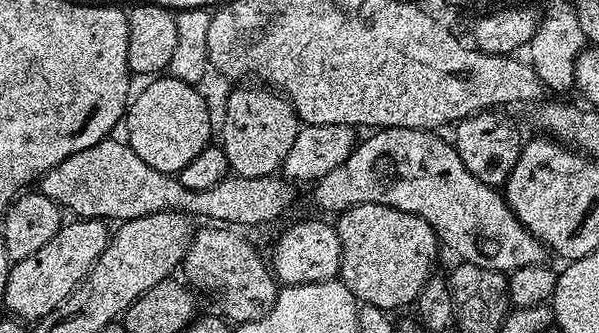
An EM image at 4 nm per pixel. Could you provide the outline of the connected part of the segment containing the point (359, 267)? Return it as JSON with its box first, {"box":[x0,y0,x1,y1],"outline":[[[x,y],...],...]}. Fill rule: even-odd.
{"box":[335,204,439,312],"outline":[[[359,204],[352,206],[350,210],[341,211],[335,222],[335,229],[341,245],[339,278],[358,303],[396,312],[400,306],[418,301],[431,277],[429,269],[437,258],[437,250],[439,251],[439,239],[427,220],[383,204]]]}

